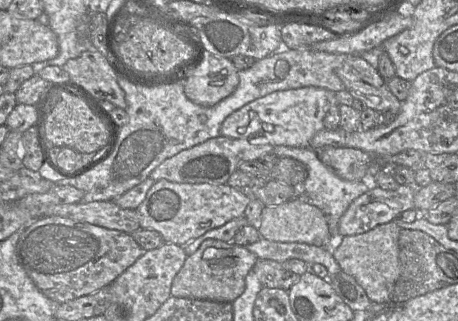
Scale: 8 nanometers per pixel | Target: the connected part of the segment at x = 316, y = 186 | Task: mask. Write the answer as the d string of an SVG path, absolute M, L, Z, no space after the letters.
M274 146L274 154L279 158L290 157L302 162L307 168L307 178L301 187L301 194L311 204L318 207L325 215L331 235L340 235L338 233L338 224L341 216L347 210L349 205L356 198L365 193L369 188L369 182L349 181L339 177L331 168L326 166L317 156L316 151L310 147L288 147L288 146Z

